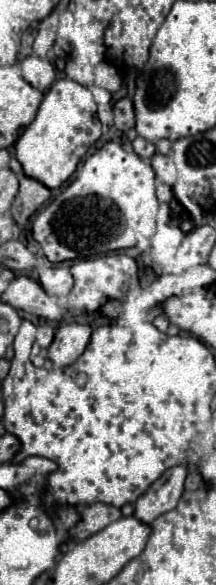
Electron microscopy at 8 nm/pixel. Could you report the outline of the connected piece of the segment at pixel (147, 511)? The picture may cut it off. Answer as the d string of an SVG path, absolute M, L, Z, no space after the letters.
M186 465L166 469L164 475L158 481L154 481L142 497L138 497L138 501L134 503L136 507L134 517L144 523L152 523L162 513L172 511L184 493L186 475L188 475Z

